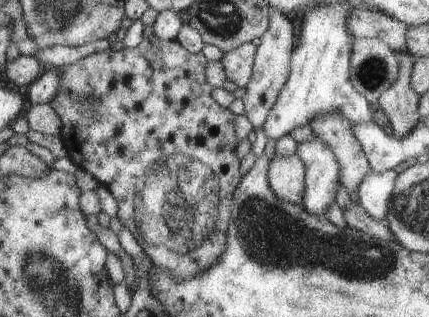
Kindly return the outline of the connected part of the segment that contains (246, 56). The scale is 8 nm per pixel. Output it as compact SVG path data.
M252 41L245 42L224 54L221 62L224 65L228 80L246 88L252 80L256 56L256 46L252 44Z

